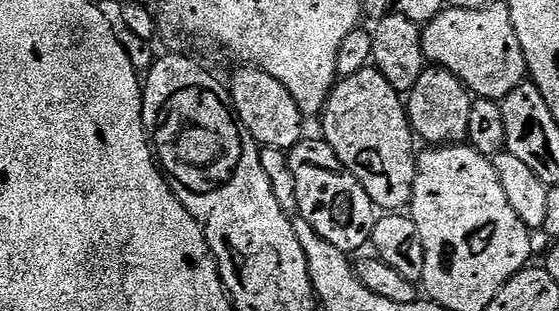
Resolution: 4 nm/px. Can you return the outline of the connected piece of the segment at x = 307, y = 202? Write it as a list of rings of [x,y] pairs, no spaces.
[[[303,137],[290,151],[290,167],[292,177],[296,179],[297,213],[328,244],[336,244],[336,248],[347,252],[358,250],[370,242],[374,226],[379,220],[374,201],[364,192],[360,180],[352,176],[350,169],[332,152],[332,148],[321,137]]]

